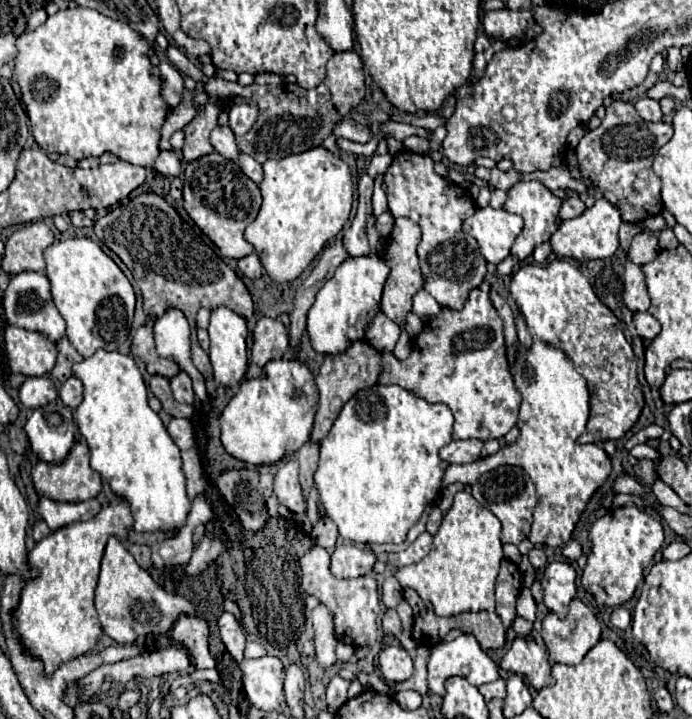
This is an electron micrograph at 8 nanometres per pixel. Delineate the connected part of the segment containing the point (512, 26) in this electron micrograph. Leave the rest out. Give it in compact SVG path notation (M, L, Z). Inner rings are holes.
M496 10L496 12L486 12L482 18L484 32L492 36L494 40L510 40L516 36L526 34L530 28L530 22L534 22L532 10Z

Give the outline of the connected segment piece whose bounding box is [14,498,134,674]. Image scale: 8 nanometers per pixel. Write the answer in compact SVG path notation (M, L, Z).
M118 498L116 502L106 502L92 520L62 526L28 552L30 564L40 570L40 576L24 584L20 606L14 612L14 626L26 650L42 658L46 674L52 674L58 664L74 660L98 644L102 626L94 608L94 590L98 586L104 548L110 536L126 542L132 526L130 504L126 498Z

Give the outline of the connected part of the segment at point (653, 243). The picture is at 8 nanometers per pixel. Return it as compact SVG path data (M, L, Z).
M644 230L640 234L634 236L632 244L630 244L630 250L628 250L628 258L642 266L646 262L652 262L654 258L658 256L658 236L650 230Z

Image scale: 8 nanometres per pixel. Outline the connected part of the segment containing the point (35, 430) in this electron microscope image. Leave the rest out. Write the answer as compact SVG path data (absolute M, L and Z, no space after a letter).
M36 408L30 412L28 422L24 426L32 450L38 454L40 460L44 462L62 462L66 454L70 452L74 444L74 434L76 434L76 424L72 418L72 412L68 410L68 436L66 436L66 424L52 424L48 420L48 414L44 408Z

